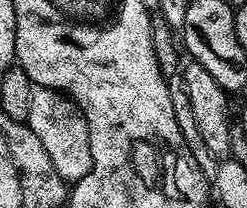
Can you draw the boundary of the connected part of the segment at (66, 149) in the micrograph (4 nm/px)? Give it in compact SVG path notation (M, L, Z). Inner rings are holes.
M33 86L33 98L26 124L33 129L33 133L37 133L41 145L45 145L45 153L49 153L53 169L57 169L64 183L74 185L81 177L85 177L85 173L89 173L93 157L89 149L87 122L74 99L51 87Z

